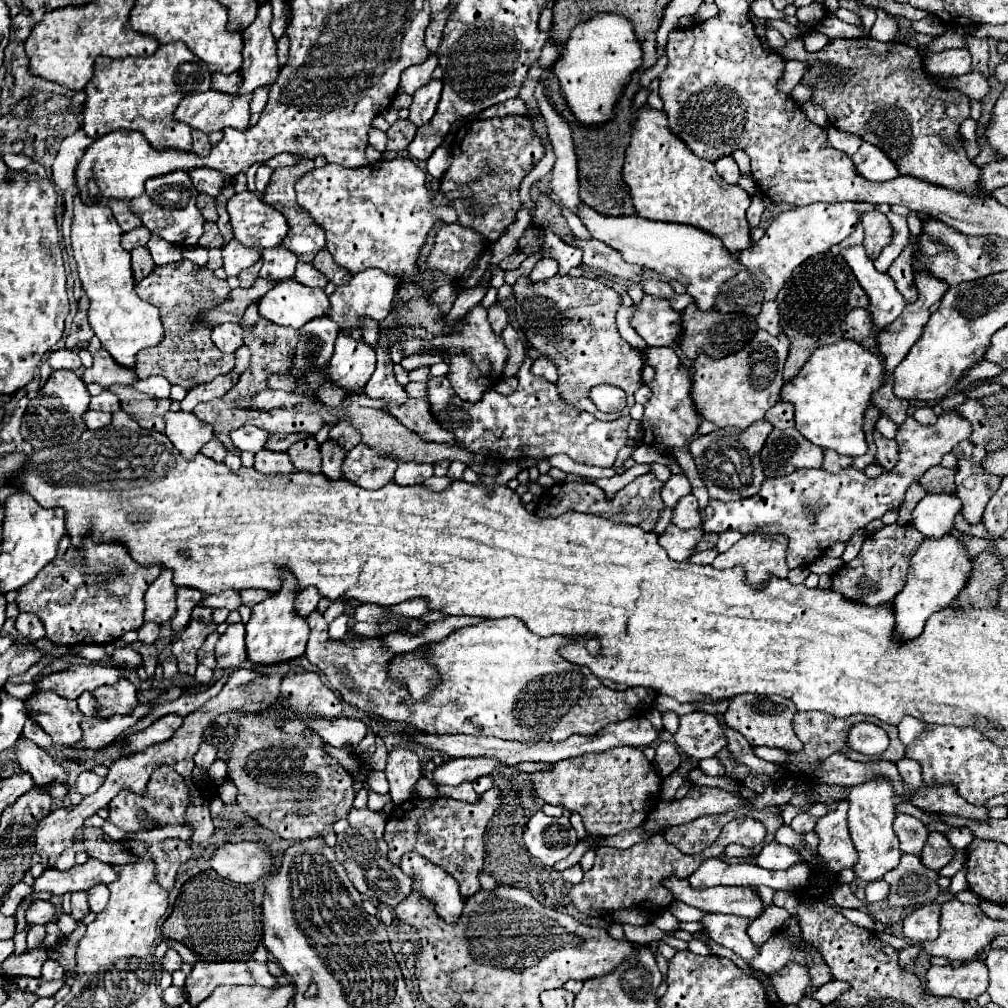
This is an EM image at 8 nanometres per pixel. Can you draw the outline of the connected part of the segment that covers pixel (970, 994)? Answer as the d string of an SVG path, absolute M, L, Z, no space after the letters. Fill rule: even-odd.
M968 961L960 967L930 967L926 987L932 995L974 1001L988 989L988 969L982 961Z

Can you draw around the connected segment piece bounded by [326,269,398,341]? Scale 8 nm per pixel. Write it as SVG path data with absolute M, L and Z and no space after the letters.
M366 269L362 273L356 273L348 285L336 287L336 291L330 297L330 309L326 311L326 317L330 317L332 321L336 321L336 325L340 327L340 331L350 333L356 341L362 341L362 319L370 317L374 321L382 321L394 303L394 295L396 295L396 287L398 287L398 277L386 275L384 271L378 269Z

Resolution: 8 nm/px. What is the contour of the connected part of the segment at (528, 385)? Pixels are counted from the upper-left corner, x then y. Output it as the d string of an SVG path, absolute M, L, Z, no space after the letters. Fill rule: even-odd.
M526 357L518 371L518 389L510 395L498 395L494 389L484 393L486 405L470 405L460 401L456 393L446 385L432 387L432 411L444 423L446 429L452 429L462 447L472 453L480 453L486 457L508 457L504 461L516 457L548 457L556 453L566 453L572 461L596 467L612 467L616 463L618 451L626 445L628 433L626 427L632 421L628 415L616 421L600 421L586 411L572 409L572 405L564 405L558 395L554 383L548 383L530 371L530 359Z

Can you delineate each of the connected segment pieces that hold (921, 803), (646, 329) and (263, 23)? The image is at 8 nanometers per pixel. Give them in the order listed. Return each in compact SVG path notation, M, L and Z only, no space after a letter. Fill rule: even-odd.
M936 785L932 789L922 787L916 797L912 797L912 803L918 809L930 811L930 813L952 813L960 817L976 817L978 821L986 821L986 807L974 807L968 805L962 797L958 797L956 789L952 785Z
M654 295L642 297L630 323L638 335L654 347L674 345L676 337L680 335L680 313L676 313L666 299Z
M262 5L258 9L256 21L242 33L244 49L242 49L242 67L238 69L242 77L242 85L238 95L254 93L258 87L272 85L278 79L278 59L276 59L276 39L270 33L272 7Z

